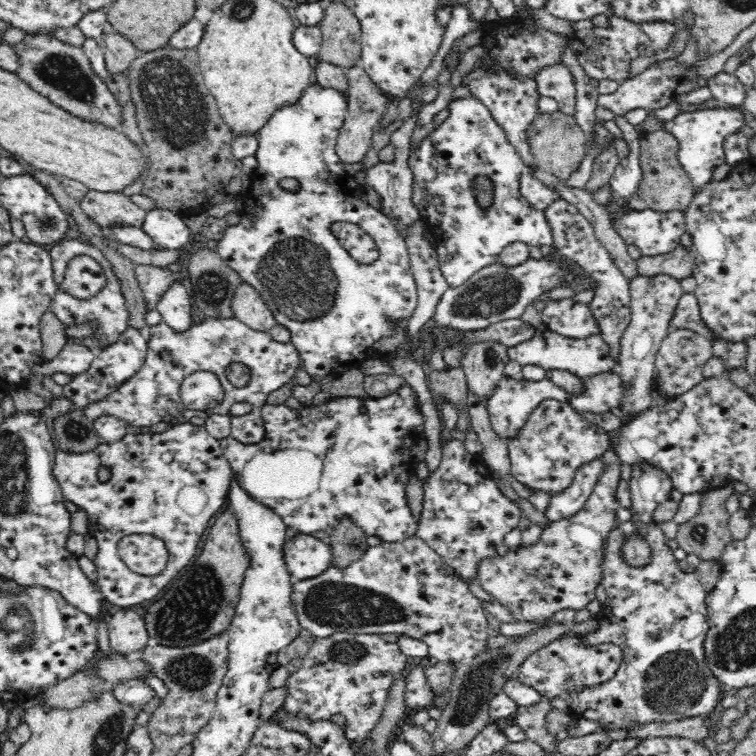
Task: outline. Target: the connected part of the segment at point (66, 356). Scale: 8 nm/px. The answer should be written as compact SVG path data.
M68 342L58 356L43 364L34 364L30 368L30 373L31 375L50 375L54 372L62 372L69 375L79 375L90 368L94 359L94 354L90 348L81 343Z

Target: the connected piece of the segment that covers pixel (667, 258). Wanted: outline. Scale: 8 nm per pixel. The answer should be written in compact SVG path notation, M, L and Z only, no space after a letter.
M680 244L668 254L656 256L644 256L635 259L637 274L640 276L656 276L656 274L667 274L678 281L693 276L695 267L694 253L692 247L684 249Z

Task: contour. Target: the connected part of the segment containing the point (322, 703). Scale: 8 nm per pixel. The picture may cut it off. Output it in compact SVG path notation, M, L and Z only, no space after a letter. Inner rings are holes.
M334 632L334 635L327 638L317 638L302 658L301 667L285 680L287 693L281 710L310 720L330 720L334 714L343 714L347 720L347 725L342 727L344 735L348 737L348 741L359 744L382 718L382 710L388 700L388 690L394 680L406 676L409 662L407 656L399 650L398 643L382 640L382 636Z

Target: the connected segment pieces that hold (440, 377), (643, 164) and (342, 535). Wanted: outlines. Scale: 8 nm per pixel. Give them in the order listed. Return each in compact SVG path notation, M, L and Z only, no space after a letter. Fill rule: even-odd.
M462 366L448 368L444 372L432 371L428 376L429 388L447 398L458 410L455 430L467 432L471 426L468 411L468 389L465 372Z
M663 129L652 133L643 133L640 136L640 169L642 169L642 182L638 186L640 198L652 210L658 212L672 212L672 210L685 211L695 195L690 179L684 167L677 159L680 145L673 134Z
M338 522L332 530L330 538L326 540L332 550L332 566L348 567L369 550L369 544L366 543L367 535L351 522Z

